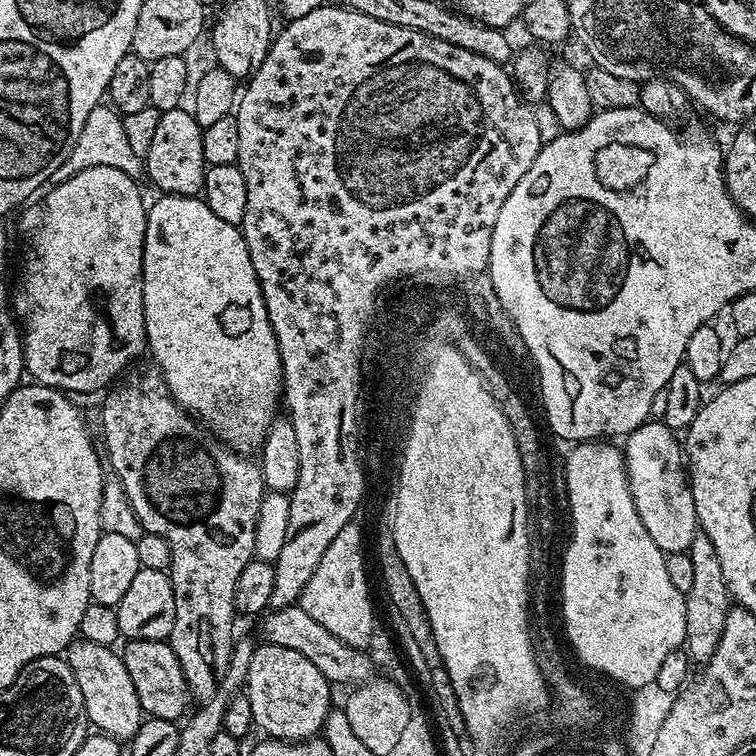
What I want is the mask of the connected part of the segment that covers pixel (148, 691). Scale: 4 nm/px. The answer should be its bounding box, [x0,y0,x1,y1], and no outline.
[123,640,190,721]

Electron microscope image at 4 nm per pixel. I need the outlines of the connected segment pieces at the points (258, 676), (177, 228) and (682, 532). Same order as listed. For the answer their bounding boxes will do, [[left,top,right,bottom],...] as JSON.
[[246,643,333,742],[142,195,284,454],[623,422,698,552]]

